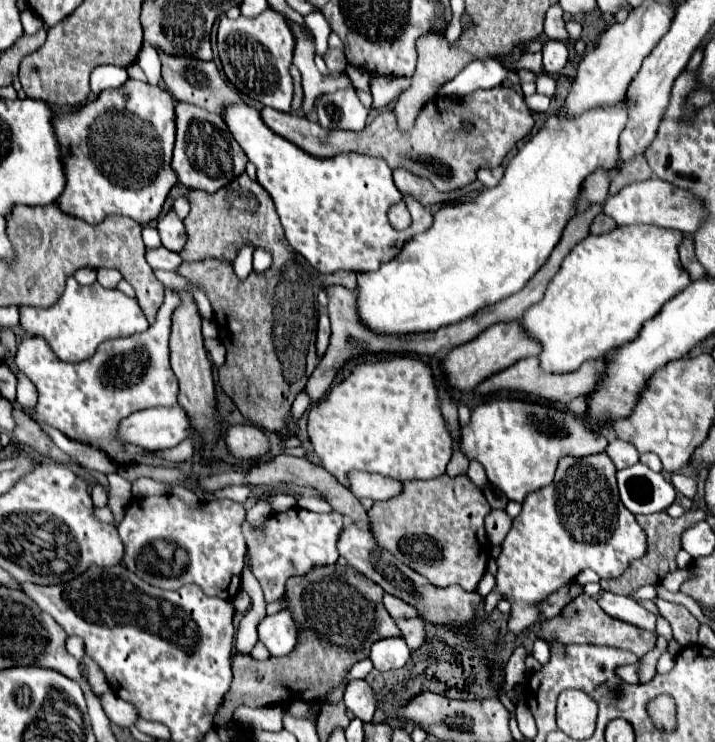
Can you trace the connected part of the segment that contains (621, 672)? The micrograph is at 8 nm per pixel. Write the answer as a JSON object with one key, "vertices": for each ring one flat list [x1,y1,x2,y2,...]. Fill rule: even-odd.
{"vertices":[[629,665,629,667,617,667,615,673,621,681,625,683,637,683,637,665]]}

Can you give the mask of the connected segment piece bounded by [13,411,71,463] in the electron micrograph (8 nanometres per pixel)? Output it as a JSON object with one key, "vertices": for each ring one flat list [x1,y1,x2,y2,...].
{"vertices":[[13,411,13,417,15,417,15,421,17,421,17,429,13,431,13,435,15,435,21,443,29,445,31,449,39,451,41,455,49,457,51,461,71,463,71,457,65,455,65,453,49,439,49,435,47,435,33,419,29,419,23,411]]}

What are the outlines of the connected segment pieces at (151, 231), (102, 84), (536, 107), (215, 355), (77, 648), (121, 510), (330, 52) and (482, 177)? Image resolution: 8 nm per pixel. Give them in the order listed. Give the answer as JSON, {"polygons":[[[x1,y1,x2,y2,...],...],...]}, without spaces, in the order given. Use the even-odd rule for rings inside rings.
{"polygons":[[[145,225,145,227,143,227,143,241,145,241,147,247,159,247,161,241,159,241,159,231,157,231,157,227]],[[99,65,91,75,91,91,99,95,105,89,117,89,127,81,127,71,117,65]],[[539,93,526,97,525,101,531,112,546,112,550,107,550,98]],[[219,338,205,339,204,346,206,351,210,352,210,359,214,362,213,364,217,367,223,365,226,361,226,349,221,343],[224,356,224,357,223,357],[223,362,224,363,221,363]],[[67,637,65,647,67,647,67,651,69,651,71,655,75,655,77,659,81,659,81,657,85,655,85,651,83,651,83,643,81,643,81,639,77,639,77,637]],[[119,473,107,475,109,479,109,507,115,513,115,525,121,521,121,515,125,515,125,507,131,501,131,483,123,479]],[[327,49,323,59,325,59,325,65,329,67,329,71,337,71,337,75,345,71,347,61,345,61,345,55,339,49]],[[497,167,497,169,481,169,477,173,477,177,479,177,479,181,485,187,495,187,501,181,501,177,503,177,503,167]]]}

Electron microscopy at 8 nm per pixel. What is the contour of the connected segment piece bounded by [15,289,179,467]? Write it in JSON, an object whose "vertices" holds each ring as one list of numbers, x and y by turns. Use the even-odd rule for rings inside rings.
{"vertices":[[167,289,165,291,165,303,161,305,159,313,157,313,157,319,155,323,143,331,143,333,135,333,135,335,129,335,129,337,119,337,119,339,109,339,109,341,103,341,99,345,99,349,95,351,95,355,91,359,85,359,85,361,79,361,79,363,65,363,61,361,53,349,49,347,49,343,43,339,43,337,25,337,21,343,19,343,19,349,17,349,17,357,15,357,15,363,17,367,35,383,37,387,37,395,39,395,39,403,37,403,37,409,25,409,27,415,31,415,35,421,39,423,47,423,55,429,59,429,61,433,65,433,69,439,73,441,79,441,79,443,89,443,97,449,101,449,111,461,115,461,119,467,121,465,135,465,135,463,143,463,143,465,151,465,151,467,165,467,161,463,159,457,149,457,147,451,143,451,141,447,137,445,113,445,113,441,119,441,123,443,119,437,117,437,117,431,119,431,119,423,121,419,129,417,131,413,135,411,141,411,141,409,149,409,149,407,161,407,161,405,177,405,177,393,179,393,179,385,177,385,177,377,173,375,171,371,171,365,169,365,169,327,171,327,171,313,175,311,179,303,179,297,173,289],[143,353,147,355,145,363,141,361,135,361,135,365,131,365,131,355,137,355,137,359,143,359],[137,365,139,365,139,371,141,375,137,377,135,371,137,371]]}

